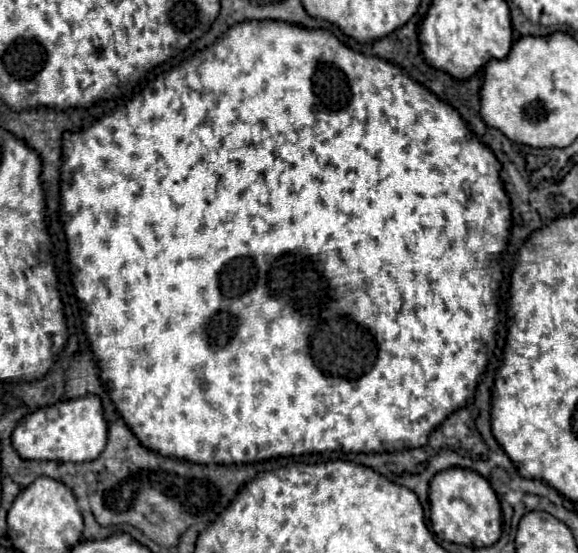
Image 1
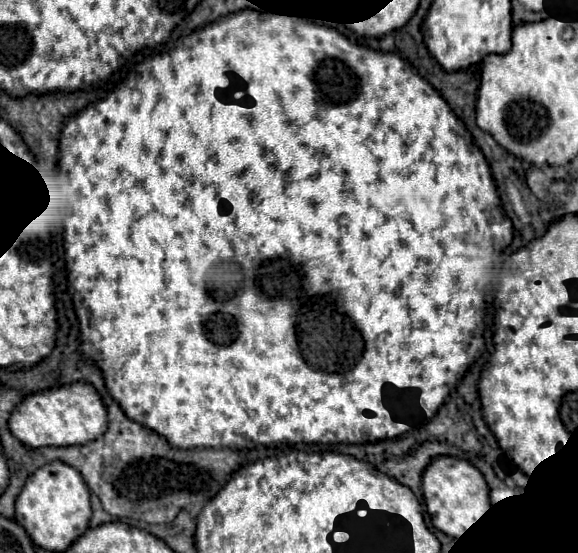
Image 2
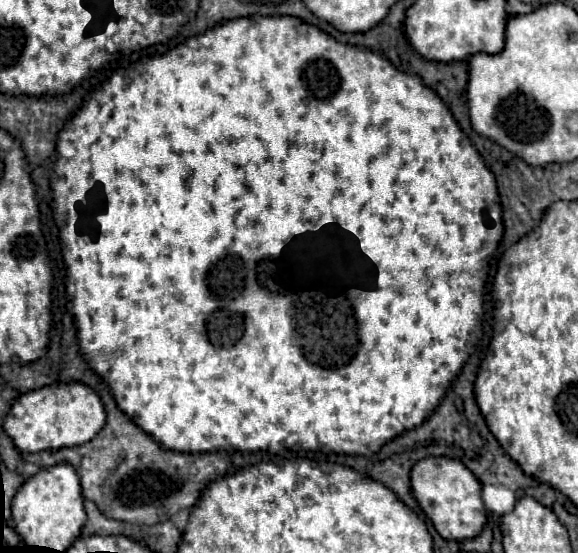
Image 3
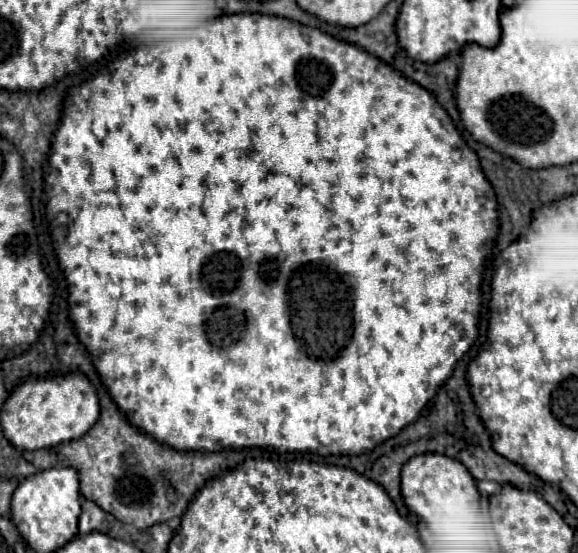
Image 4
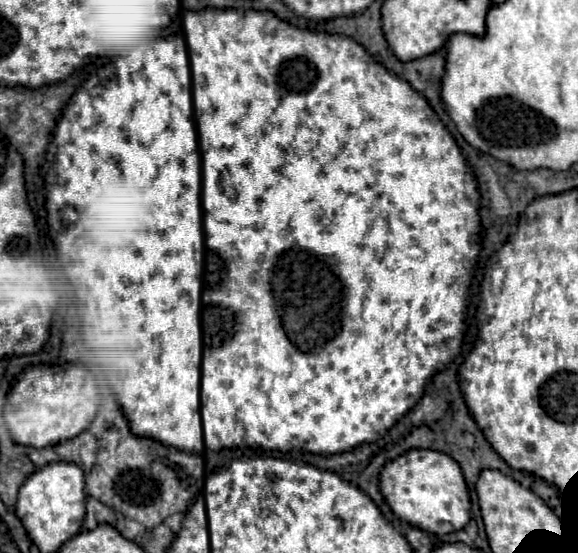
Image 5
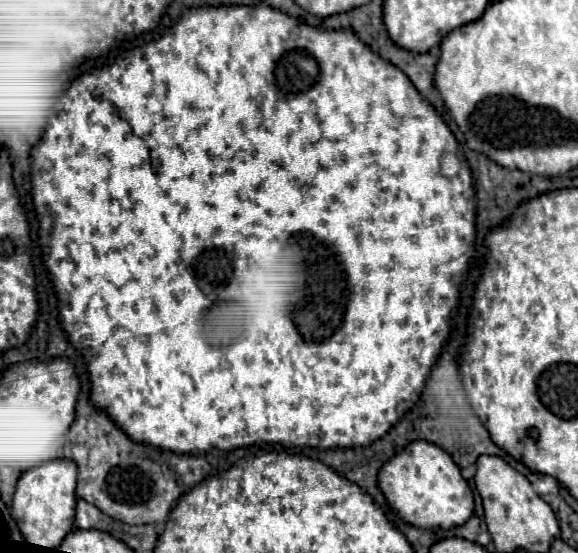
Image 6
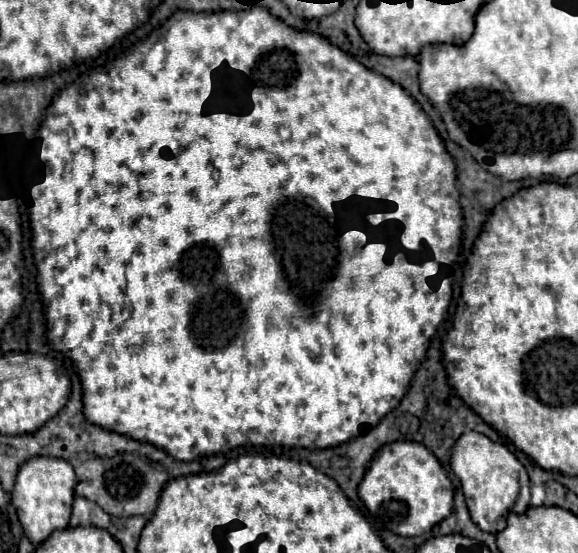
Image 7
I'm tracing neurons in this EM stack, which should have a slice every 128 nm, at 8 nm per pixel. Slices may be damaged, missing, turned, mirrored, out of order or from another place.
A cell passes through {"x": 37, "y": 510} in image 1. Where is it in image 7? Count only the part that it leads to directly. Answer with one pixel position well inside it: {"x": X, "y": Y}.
{"x": 43, "y": 494}

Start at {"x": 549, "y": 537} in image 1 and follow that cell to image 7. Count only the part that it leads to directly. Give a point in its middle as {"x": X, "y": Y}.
{"x": 495, "y": 485}

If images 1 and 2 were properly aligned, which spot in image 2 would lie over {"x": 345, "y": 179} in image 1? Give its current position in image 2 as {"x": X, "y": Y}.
{"x": 351, "y": 181}

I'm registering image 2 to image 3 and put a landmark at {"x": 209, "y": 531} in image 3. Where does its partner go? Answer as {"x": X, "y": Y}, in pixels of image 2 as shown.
{"x": 216, "y": 526}

